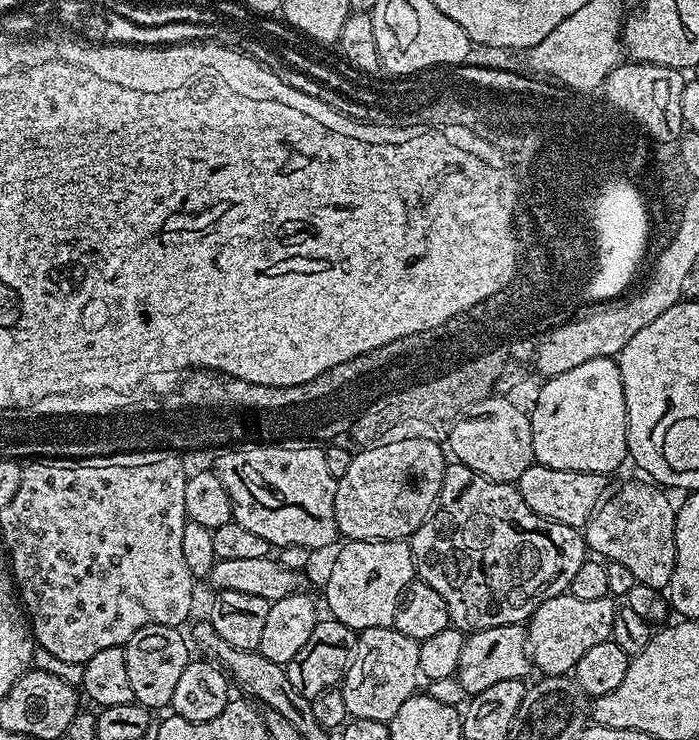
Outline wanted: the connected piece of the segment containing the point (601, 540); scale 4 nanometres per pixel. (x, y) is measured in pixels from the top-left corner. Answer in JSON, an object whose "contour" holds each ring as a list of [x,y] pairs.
{"contour":[[[632,480],[629,484],[622,485],[613,496],[611,493],[588,519],[582,529],[582,535],[585,545],[591,551],[593,548],[597,552],[593,552],[597,557],[626,566],[626,570],[630,570],[630,574],[634,574],[637,584],[664,590],[667,589],[670,578],[674,574],[674,562],[676,561],[676,534],[678,531],[676,508],[668,501],[669,493],[667,491],[661,490],[655,483],[644,483],[648,484],[639,484],[638,481]]]}

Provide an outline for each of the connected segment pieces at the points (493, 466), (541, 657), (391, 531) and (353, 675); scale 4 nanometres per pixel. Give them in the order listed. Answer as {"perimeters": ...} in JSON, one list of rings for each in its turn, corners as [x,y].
{"perimeters":[[[[494,400],[473,408],[467,419],[459,419],[452,424],[446,441],[446,448],[454,455],[455,463],[464,464],[477,477],[497,480],[499,484],[519,481],[522,470],[535,461],[534,438],[532,437],[532,417],[528,412],[516,412],[515,404]]],[[[570,595],[555,596],[546,598],[538,610],[526,622],[528,633],[528,654],[533,665],[541,668],[544,676],[567,676],[575,669],[578,658],[590,650],[590,646],[598,646],[598,642],[606,642],[612,639],[614,630],[614,618],[616,617],[617,601],[611,595],[606,598],[586,602],[583,598],[574,598]]],[[[406,438],[402,442],[357,451],[346,474],[336,482],[336,531],[348,540],[407,541],[430,515],[440,493],[446,452],[437,441]]],[[[366,628],[356,637],[352,663],[344,674],[342,691],[346,698],[346,710],[354,720],[391,722],[398,714],[402,702],[417,695],[416,683],[422,677],[418,666],[419,643],[406,638],[397,628]]]]}

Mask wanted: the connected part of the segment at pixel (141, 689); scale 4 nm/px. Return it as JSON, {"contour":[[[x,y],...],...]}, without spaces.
{"contour":[[[161,624],[142,626],[130,637],[128,643],[123,645],[126,654],[126,674],[130,678],[130,690],[133,701],[141,704],[143,708],[157,710],[167,709],[174,698],[174,690],[182,670],[186,670],[190,659],[189,641],[180,628],[171,628]]]}

